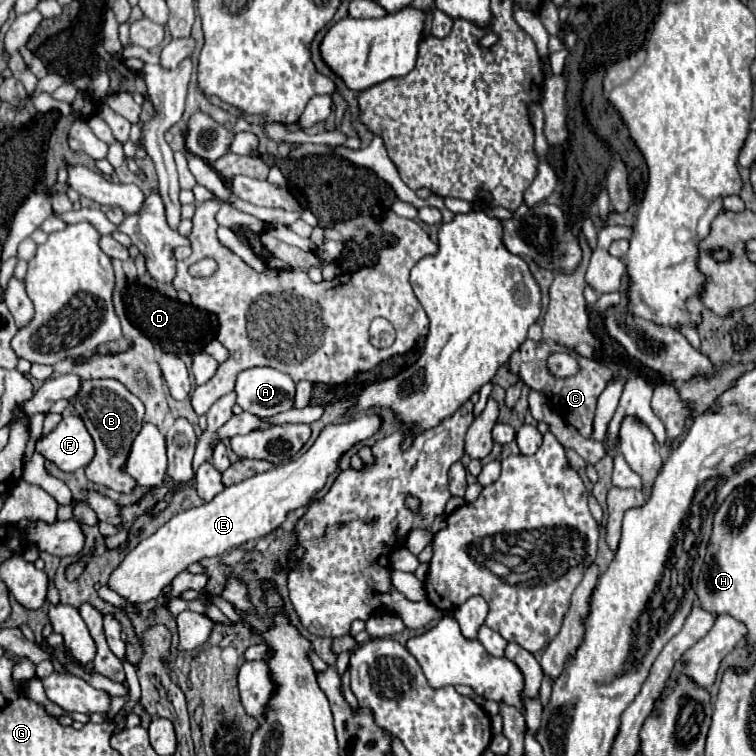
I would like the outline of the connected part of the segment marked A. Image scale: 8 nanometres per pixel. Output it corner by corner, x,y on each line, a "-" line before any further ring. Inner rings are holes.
252,367
236,379
238,405
258,417
272,417
294,407
296,383
272,367

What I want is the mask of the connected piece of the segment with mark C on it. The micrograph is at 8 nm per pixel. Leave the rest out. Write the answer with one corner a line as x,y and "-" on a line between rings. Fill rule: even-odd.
526,339
520,349
516,353
512,353
510,361
508,361
508,371
518,375
520,381
524,381
530,389
542,393
544,397
548,397
556,409
556,413
572,427
578,429
578,433
586,439
592,437
592,423
594,423
594,411
596,411
596,401
600,397
600,393
604,391
604,387
614,379
614,373
610,367
594,361
594,359
586,359
580,357
580,371
572,377
554,377
548,367
546,361
552,353
568,353
568,355
576,355
572,349
564,347
564,345
556,345
556,343
548,343
548,341
532,341

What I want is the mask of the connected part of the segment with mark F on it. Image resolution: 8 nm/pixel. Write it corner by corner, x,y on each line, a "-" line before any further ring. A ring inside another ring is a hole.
70,415
48,437
38,439
36,451
62,471
76,471
94,459
94,441
84,421
78,415

